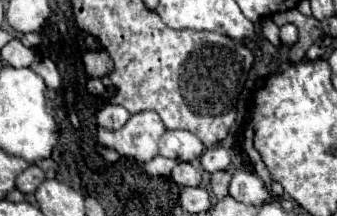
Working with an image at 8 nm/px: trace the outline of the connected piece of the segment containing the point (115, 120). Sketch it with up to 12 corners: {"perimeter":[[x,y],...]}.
{"perimeter":[[104,106],[98,124],[106,130],[118,130],[130,120],[122,106]]}

